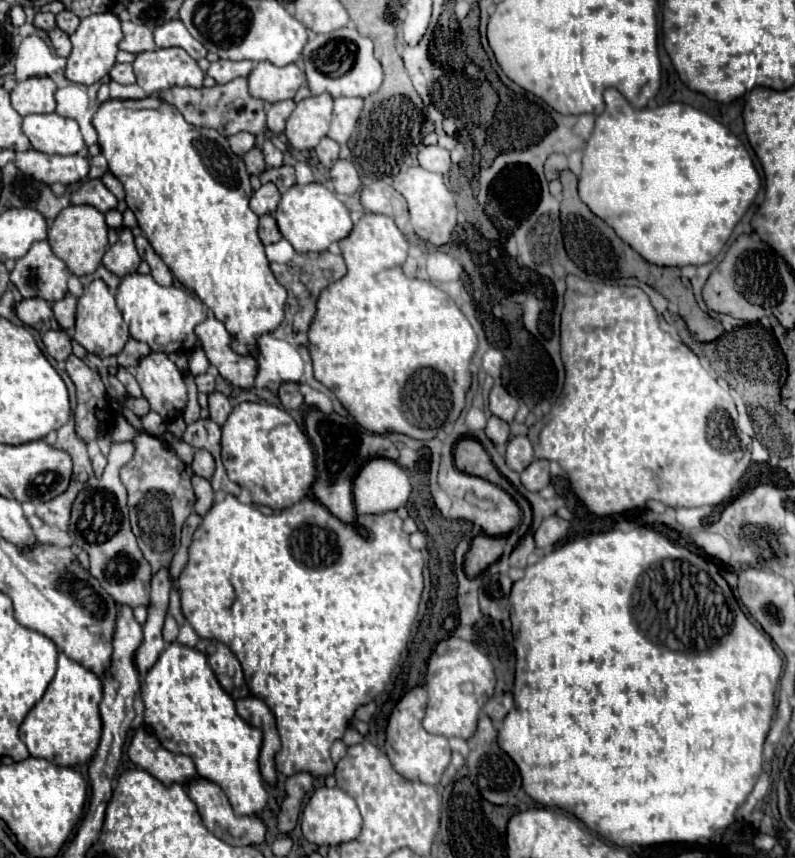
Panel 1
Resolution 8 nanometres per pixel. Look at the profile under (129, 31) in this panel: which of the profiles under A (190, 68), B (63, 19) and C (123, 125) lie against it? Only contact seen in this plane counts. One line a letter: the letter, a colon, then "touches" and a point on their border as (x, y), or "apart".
A: touches (146, 51)
B: apart
C: apart

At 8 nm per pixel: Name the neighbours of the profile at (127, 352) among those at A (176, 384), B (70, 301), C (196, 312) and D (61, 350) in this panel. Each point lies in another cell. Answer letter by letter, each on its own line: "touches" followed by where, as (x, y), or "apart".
A: touches (143, 357)
B: apart
C: touches (141, 341)
D: apart

